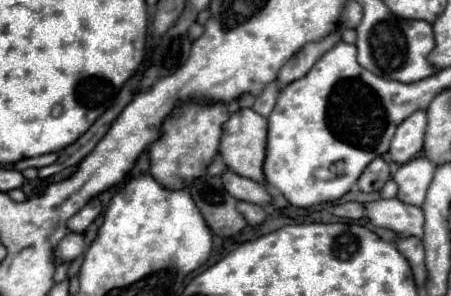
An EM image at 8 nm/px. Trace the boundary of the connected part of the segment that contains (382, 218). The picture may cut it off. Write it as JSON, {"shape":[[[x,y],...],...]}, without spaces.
{"shape":[[[378,199],[366,205],[366,215],[376,227],[386,227],[398,235],[422,237],[424,213],[416,205],[402,203],[400,199]]]}

